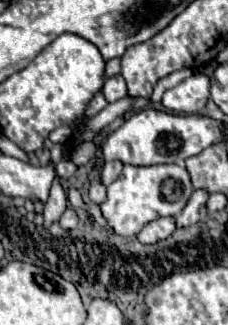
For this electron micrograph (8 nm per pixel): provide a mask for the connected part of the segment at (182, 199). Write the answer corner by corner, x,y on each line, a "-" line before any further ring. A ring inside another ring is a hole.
125,164
121,176
107,186
107,200
99,204
103,218
117,236
135,236
141,228
161,216
177,216
193,194
189,172
179,164
131,166

